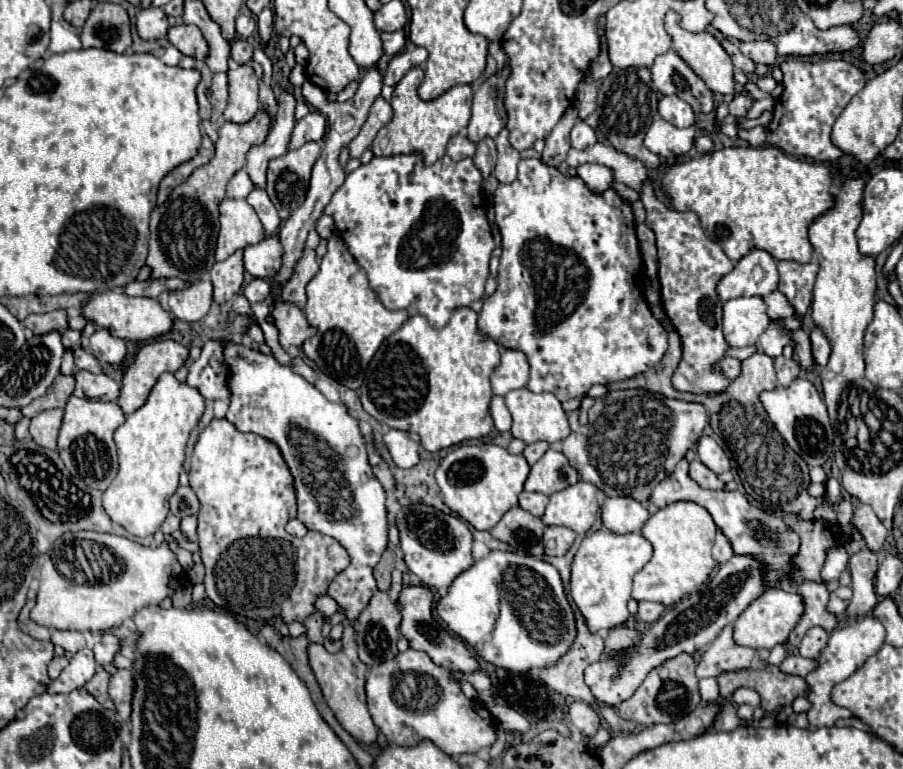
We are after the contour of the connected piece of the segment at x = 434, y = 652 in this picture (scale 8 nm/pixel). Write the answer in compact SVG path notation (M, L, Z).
M403 585L397 605L401 607L401 625L399 625L399 633L409 641L411 649L423 651L431 657L431 661L439 667L451 669L451 671L461 671L465 675L473 673L475 669L479 669L477 659L469 653L467 645L463 643L461 637L457 637L455 633L443 629L431 613L431 603L433 603L433 595L427 587L423 585Z

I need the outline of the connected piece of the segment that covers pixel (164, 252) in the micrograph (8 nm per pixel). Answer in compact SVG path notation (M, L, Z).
M259 107L257 115L249 123L223 123L219 127L219 139L215 143L213 159L197 167L187 183L177 185L167 205L155 207L151 213L151 239L147 265L153 269L155 279L179 277L183 281L205 279L215 263L215 241L219 223L219 203L225 199L227 181L245 165L245 153L249 147L265 141L271 127L271 115Z

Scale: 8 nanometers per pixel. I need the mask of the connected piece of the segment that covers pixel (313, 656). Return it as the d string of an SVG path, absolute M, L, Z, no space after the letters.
M347 625L343 629L343 647L331 655L329 651L325 651L325 647L321 643L309 643L307 653L309 653L309 663L311 669L317 677L317 683L323 691L323 697L329 705L329 709L335 713L337 721L345 727L345 731L349 731L357 741L365 743L365 745L373 745L377 741L377 727L367 711L367 703L365 703L365 675L367 675L367 665L361 663L361 659L357 657L357 643L355 643L355 631L351 625Z

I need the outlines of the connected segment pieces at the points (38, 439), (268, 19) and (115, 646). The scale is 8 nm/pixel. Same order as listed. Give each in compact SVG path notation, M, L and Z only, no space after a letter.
M47 409L31 419L29 433L33 441L41 447L55 449L57 447L57 435L63 421L63 409Z
M265 7L259 15L257 15L257 31L263 43L269 43L271 39L271 31L273 31L273 13L269 7Z
M105 633L101 637L101 641L93 647L93 653L95 653L95 661L99 665L109 665L113 661L113 655L119 651L119 639L111 633Z

